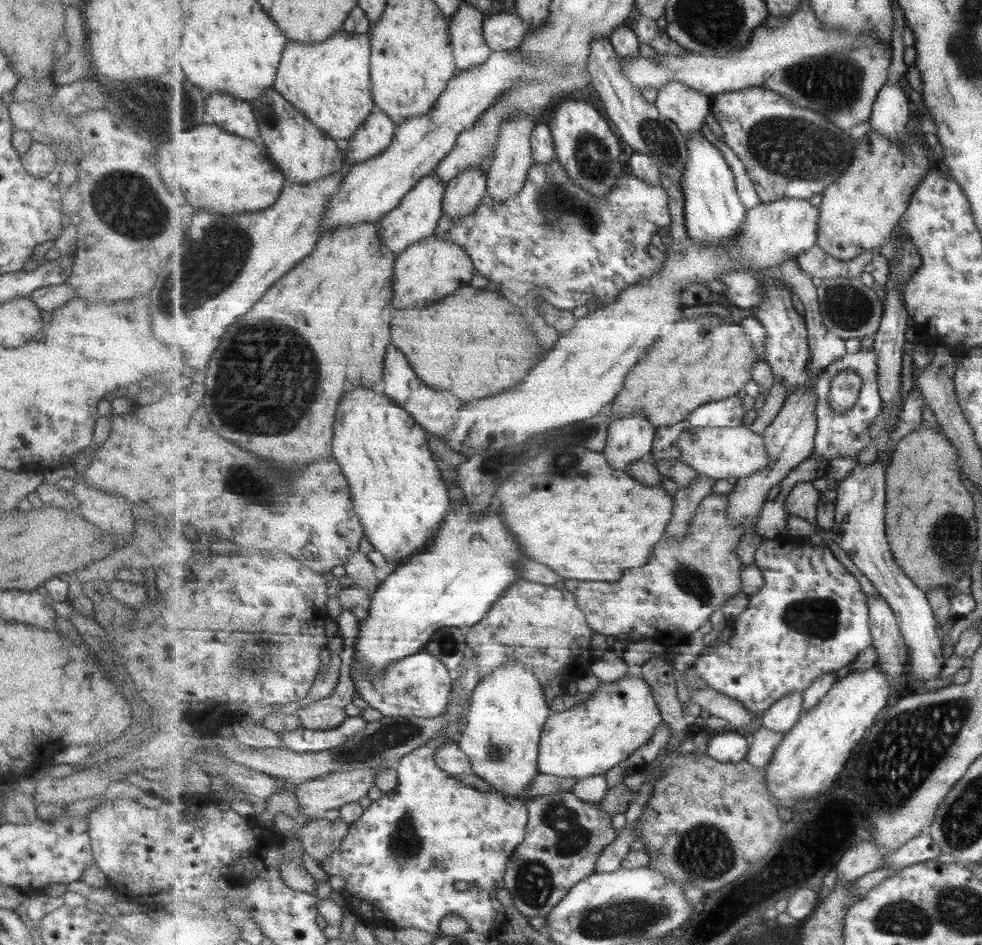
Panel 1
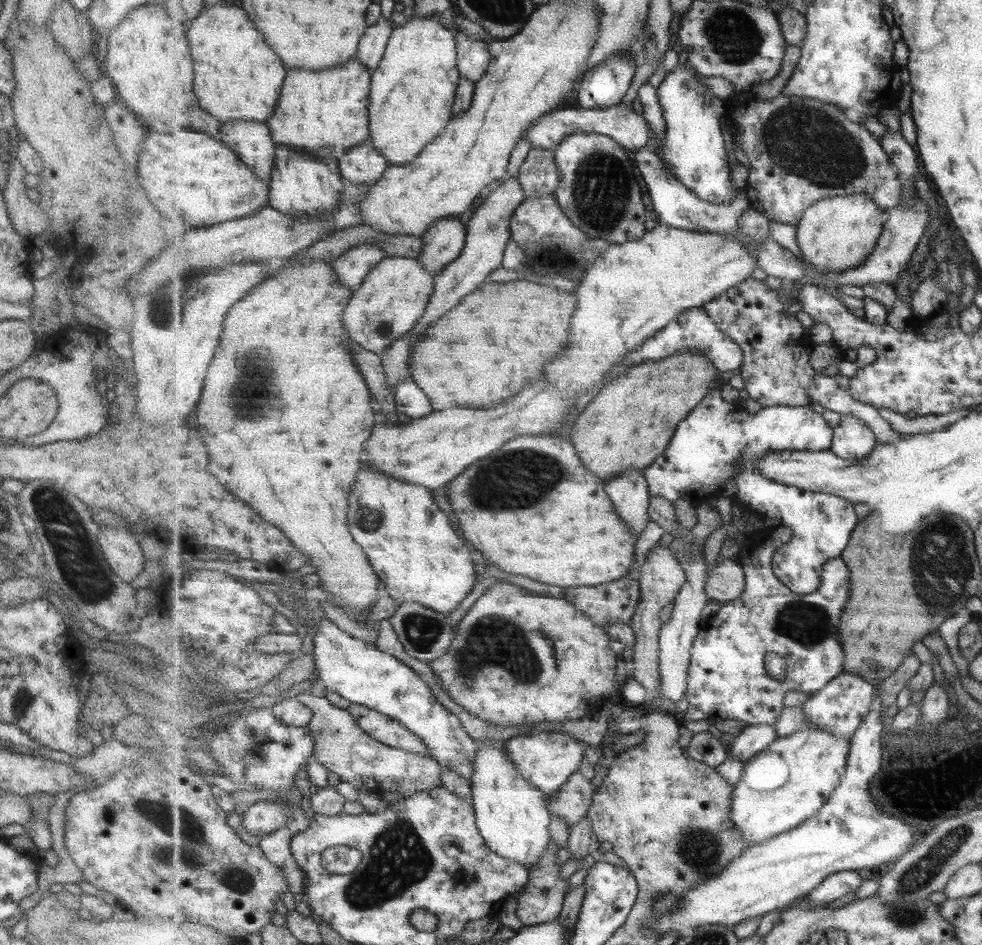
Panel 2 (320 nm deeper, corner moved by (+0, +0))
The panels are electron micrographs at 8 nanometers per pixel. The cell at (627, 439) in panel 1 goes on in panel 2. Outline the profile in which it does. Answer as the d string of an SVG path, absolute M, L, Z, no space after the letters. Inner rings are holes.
M625 471L606 483L606 491L622 521L636 536L640 536L651 519L652 496L645 472Z

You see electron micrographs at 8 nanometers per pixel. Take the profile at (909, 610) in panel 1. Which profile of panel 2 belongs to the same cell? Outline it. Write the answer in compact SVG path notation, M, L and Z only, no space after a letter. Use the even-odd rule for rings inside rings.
M847 414L834 428L834 441L830 449L841 458L859 462L871 454L877 441L875 431L864 420Z

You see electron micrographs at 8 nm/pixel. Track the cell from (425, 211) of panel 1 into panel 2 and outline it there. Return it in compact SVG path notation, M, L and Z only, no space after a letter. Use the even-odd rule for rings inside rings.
M362 244L348 250L343 256L334 259L332 267L338 282L349 290L359 290L365 277L379 264L387 254L378 246Z

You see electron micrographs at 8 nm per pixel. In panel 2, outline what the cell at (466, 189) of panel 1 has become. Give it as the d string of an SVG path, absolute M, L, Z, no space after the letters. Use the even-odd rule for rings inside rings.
M444 218L435 222L422 237L424 245L417 259L427 272L439 274L461 256L466 238L466 226L458 218Z

